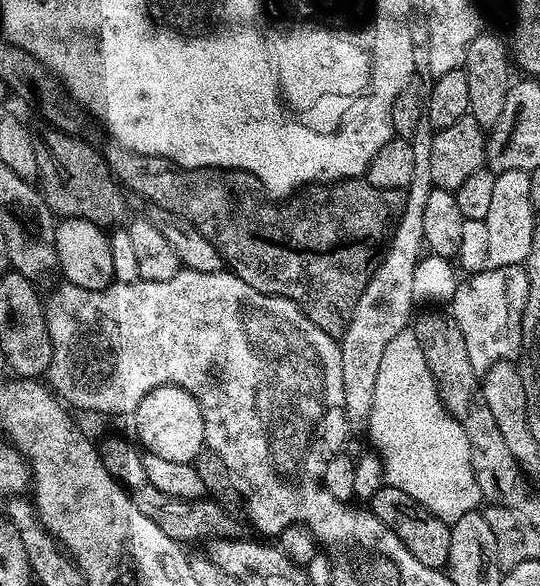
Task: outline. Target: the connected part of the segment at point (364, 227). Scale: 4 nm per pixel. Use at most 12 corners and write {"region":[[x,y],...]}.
{"region":[[113,142],[124,189],[224,265],[346,330],[404,193],[324,182],[253,210],[235,168]]}

